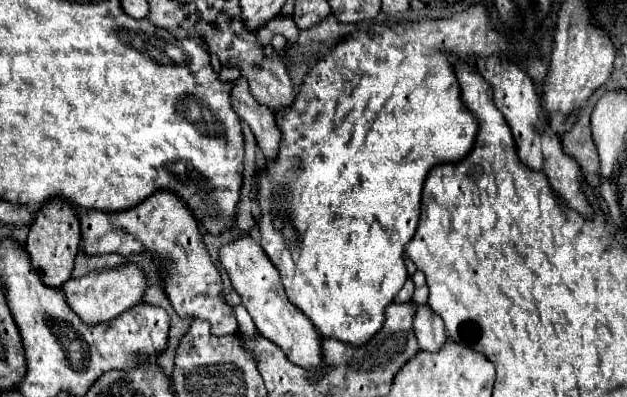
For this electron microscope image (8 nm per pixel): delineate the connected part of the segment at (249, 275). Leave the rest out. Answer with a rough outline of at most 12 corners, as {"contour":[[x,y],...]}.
{"contour":[[250,235],[218,257],[256,329],[320,369],[320,335]]}

